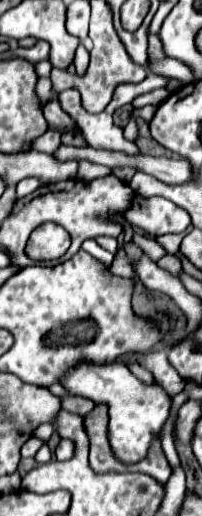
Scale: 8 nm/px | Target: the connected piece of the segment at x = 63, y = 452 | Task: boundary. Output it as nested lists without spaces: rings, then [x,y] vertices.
[[[61,440],[55,450],[55,456],[57,456],[57,460],[69,460],[73,456],[73,450],[75,450],[75,446],[71,440]]]

